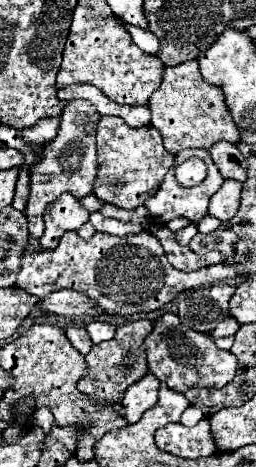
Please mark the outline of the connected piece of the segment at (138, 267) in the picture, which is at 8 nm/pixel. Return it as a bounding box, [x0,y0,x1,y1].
[17,232,239,316]

